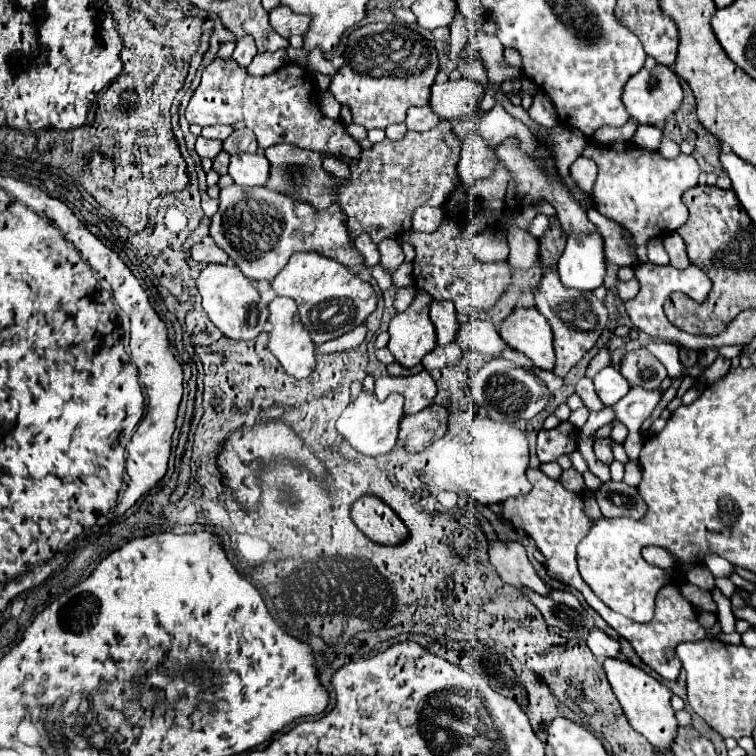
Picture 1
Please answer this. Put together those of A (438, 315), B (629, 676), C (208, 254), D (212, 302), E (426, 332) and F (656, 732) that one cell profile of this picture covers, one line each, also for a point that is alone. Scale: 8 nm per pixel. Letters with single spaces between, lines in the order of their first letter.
A
B F
C
D
E

